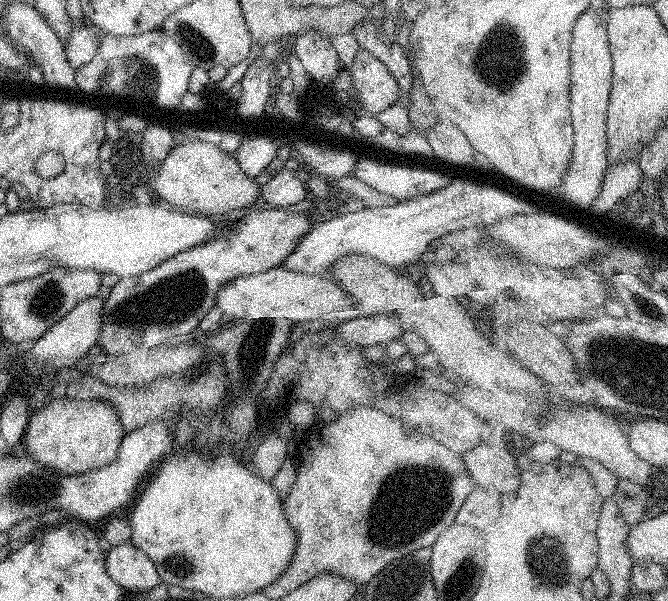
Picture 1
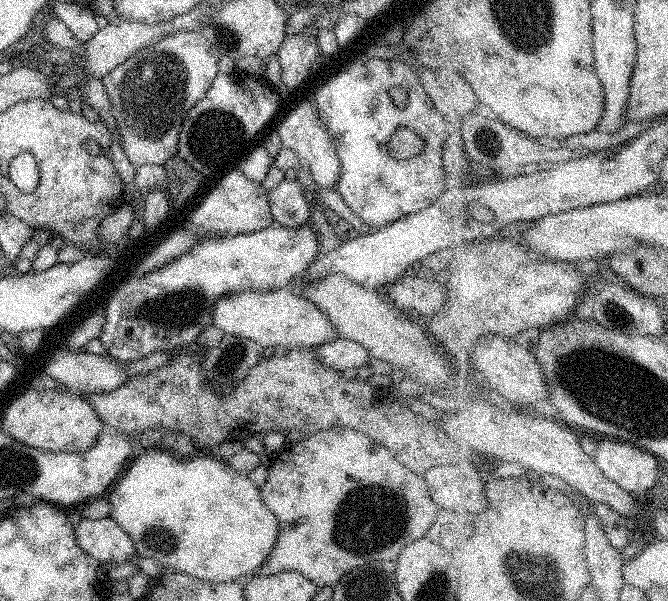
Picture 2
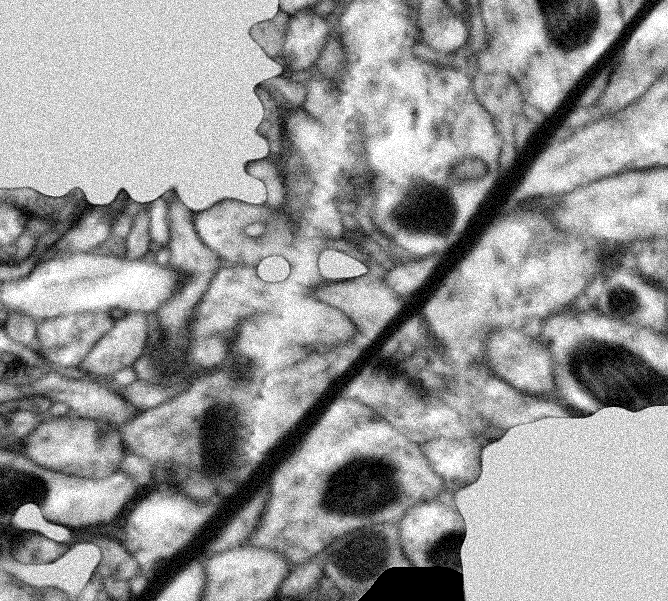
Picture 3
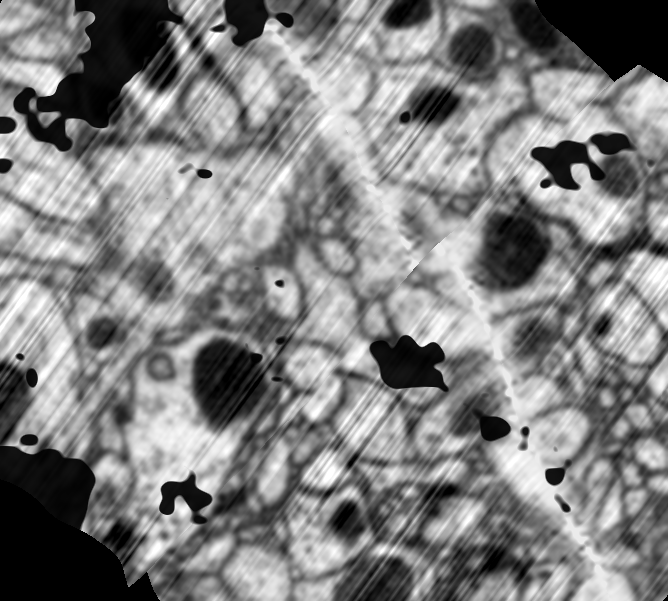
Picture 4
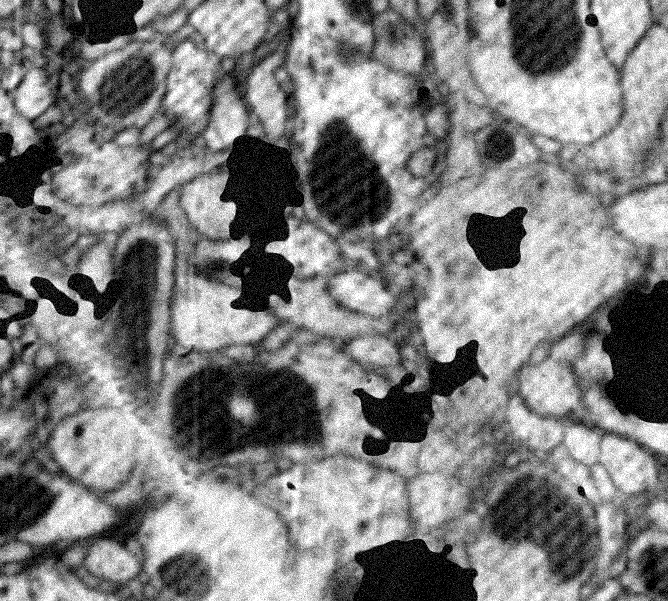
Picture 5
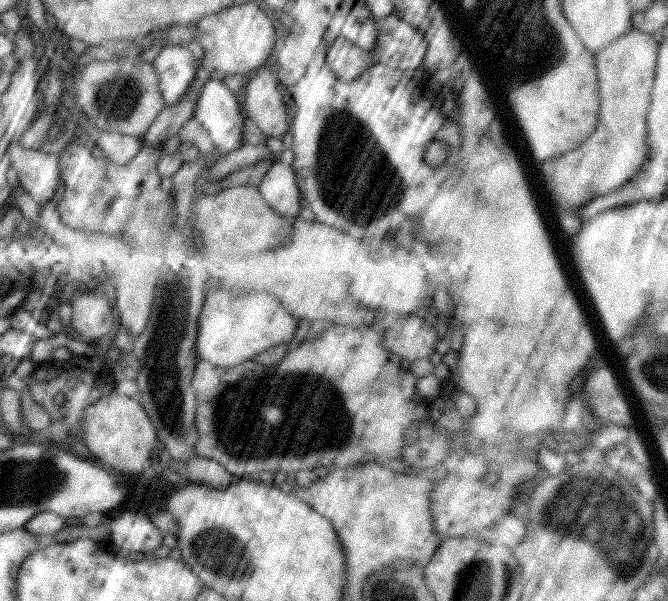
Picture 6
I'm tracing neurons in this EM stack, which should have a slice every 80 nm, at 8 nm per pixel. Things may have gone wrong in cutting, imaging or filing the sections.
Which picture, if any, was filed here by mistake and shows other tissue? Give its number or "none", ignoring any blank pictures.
none

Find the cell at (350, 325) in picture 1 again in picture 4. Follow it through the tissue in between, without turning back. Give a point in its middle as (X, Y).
(334, 252)

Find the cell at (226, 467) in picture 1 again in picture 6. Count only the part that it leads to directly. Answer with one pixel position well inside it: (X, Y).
(257, 543)

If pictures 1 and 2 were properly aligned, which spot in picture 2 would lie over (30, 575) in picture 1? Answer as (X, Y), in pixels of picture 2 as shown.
(3, 548)

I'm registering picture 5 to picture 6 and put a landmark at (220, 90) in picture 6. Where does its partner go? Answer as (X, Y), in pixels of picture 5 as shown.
(221, 78)

